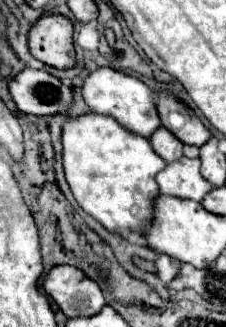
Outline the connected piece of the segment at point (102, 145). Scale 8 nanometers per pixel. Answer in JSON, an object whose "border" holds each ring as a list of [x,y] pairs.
{"border":[[[88,111],[66,119],[62,127],[62,163],[76,203],[106,229],[130,227],[140,231],[150,225],[154,217],[152,201],[160,193],[154,177],[166,167],[166,161],[154,153],[146,137],[126,131],[110,115]]]}

